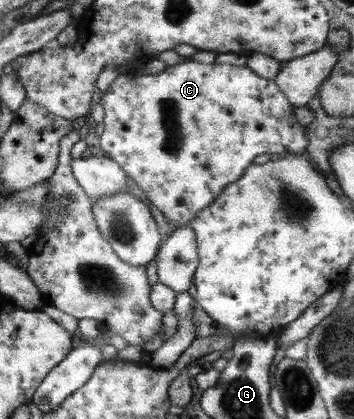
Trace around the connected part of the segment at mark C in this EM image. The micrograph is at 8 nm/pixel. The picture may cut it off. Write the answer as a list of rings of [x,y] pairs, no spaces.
[[[196,61],[183,62],[176,65],[166,65],[163,71],[154,75],[136,75],[130,71],[120,74],[107,88],[103,95],[104,103],[104,131],[100,136],[100,146],[108,157],[122,168],[128,176],[136,181],[154,207],[157,207],[167,219],[167,223],[174,227],[190,225],[191,221],[206,207],[208,207],[218,194],[229,183],[242,177],[244,170],[253,165],[254,158],[264,153],[297,154],[304,151],[308,145],[306,127],[297,122],[295,108],[280,91],[278,84],[272,79],[264,79],[256,75],[248,66],[229,65],[226,63],[198,63]]]

